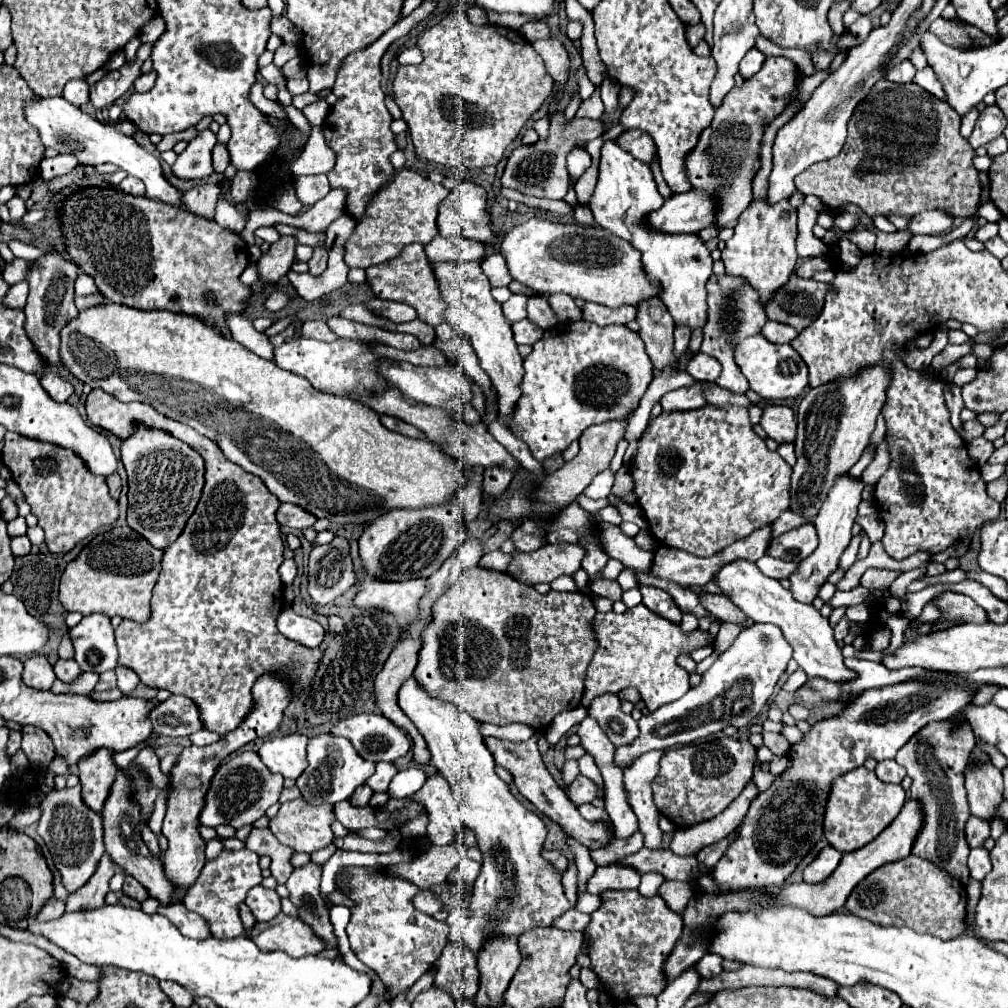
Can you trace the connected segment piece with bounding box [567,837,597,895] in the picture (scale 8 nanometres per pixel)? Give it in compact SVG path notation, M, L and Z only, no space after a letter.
M567 839L573 855L575 855L575 863L577 863L577 869L579 869L579 881L577 881L577 895L585 891L585 885L587 881L591 879L591 875L595 873L597 865L591 861L591 855L589 855L589 849L583 847L581 843L577 843L575 839Z

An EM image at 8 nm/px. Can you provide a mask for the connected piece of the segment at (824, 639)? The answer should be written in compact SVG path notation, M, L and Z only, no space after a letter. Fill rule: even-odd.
M735 561L731 565L725 565L717 575L715 583L729 593L731 601L743 609L747 617L751 617L757 623L773 623L779 625L785 639L793 647L793 659L803 667L809 679L821 677L831 683L849 683L857 679L857 673L845 667L841 647L837 647L837 641L833 637L833 627L829 625L829 619L823 617L813 605L805 605L793 599L789 589L783 589L777 579L769 579L759 571L755 563L747 561Z

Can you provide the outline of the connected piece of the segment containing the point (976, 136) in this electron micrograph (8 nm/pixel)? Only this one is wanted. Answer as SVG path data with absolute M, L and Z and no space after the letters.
M989 105L985 107L985 111L979 115L975 129L969 137L969 143L973 149L983 147L985 143L989 143L993 137L999 137L1005 129L1005 117L1001 113L1001 109L997 105Z

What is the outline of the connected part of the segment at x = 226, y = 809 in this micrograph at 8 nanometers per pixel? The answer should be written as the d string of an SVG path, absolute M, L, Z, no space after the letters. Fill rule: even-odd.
M255 751L235 753L225 763L221 763L219 771L211 781L211 787L205 797L205 807L201 811L201 825L213 829L219 825L231 825L235 829L253 825L259 817L265 815L265 811L273 803L277 803L281 791L283 777L267 771L267 767L263 767L263 761Z

